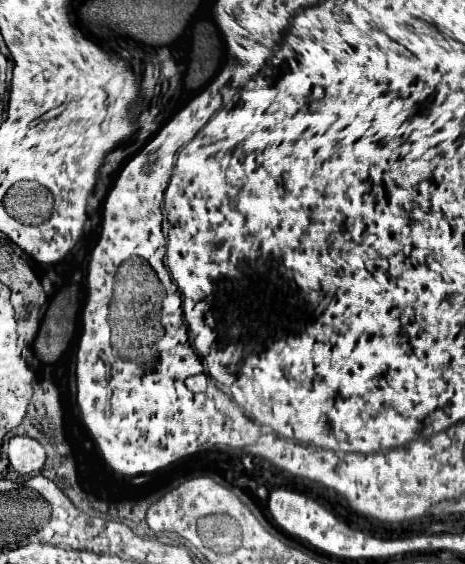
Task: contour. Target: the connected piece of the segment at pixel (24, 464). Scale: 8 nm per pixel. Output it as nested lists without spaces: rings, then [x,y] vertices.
[[[13,436],[7,446],[7,458],[19,474],[33,474],[45,464],[45,448],[29,436]]]

